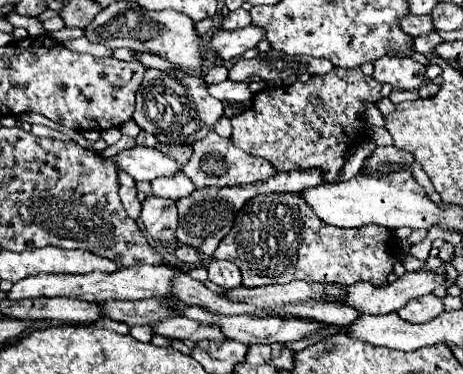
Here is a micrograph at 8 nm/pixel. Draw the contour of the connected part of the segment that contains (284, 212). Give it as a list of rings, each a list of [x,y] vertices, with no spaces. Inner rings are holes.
[[[262,193],[244,203],[230,233],[220,241],[214,257],[232,259],[242,271],[244,287],[262,287],[274,283],[290,283],[296,279],[302,281],[334,281],[342,285],[354,285],[358,281],[368,281],[374,287],[388,285],[386,277],[394,271],[394,237],[392,231],[380,227],[364,229],[340,229],[326,225],[316,217],[312,207],[300,197],[300,193]]]

